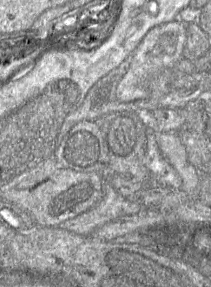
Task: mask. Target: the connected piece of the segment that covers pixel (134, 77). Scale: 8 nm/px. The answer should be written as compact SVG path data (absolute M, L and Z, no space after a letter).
M180 19L157 25L144 36L134 53L128 59L128 71L118 83L116 88L117 100L121 103L145 100L151 91L152 78L165 69L174 69L175 64L183 58L183 50L187 40L187 25Z

